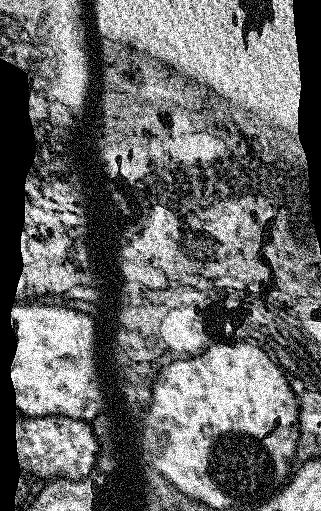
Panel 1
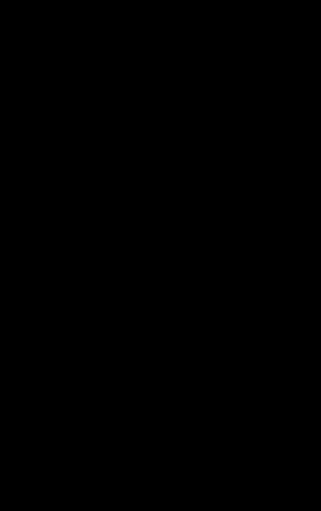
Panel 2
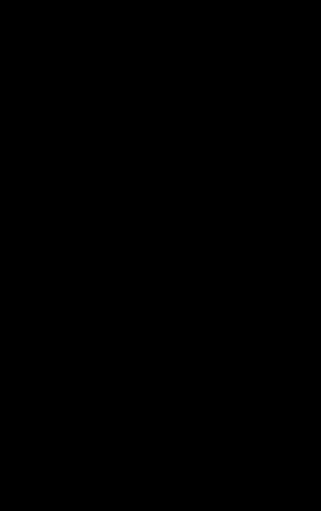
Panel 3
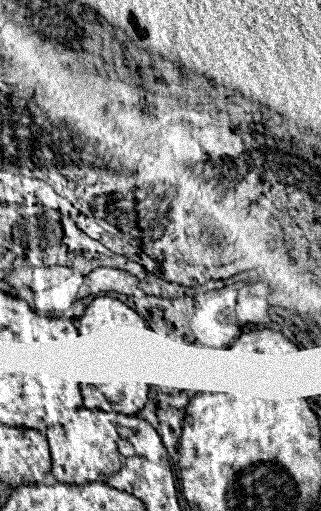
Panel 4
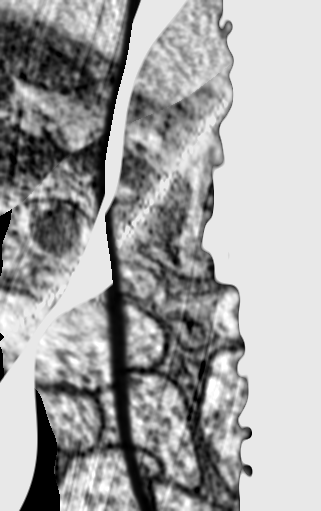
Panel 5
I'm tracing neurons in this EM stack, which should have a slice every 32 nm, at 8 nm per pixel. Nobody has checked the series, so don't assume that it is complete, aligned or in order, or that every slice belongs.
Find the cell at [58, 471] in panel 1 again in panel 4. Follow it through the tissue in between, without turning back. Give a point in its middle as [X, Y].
[17, 455]

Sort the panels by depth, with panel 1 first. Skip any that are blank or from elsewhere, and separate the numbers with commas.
1, 5, 4

